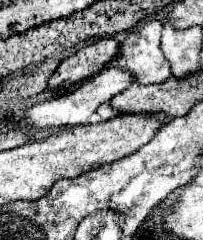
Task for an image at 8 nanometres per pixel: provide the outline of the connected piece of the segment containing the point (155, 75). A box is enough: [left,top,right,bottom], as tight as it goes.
[121,21,171,85]

